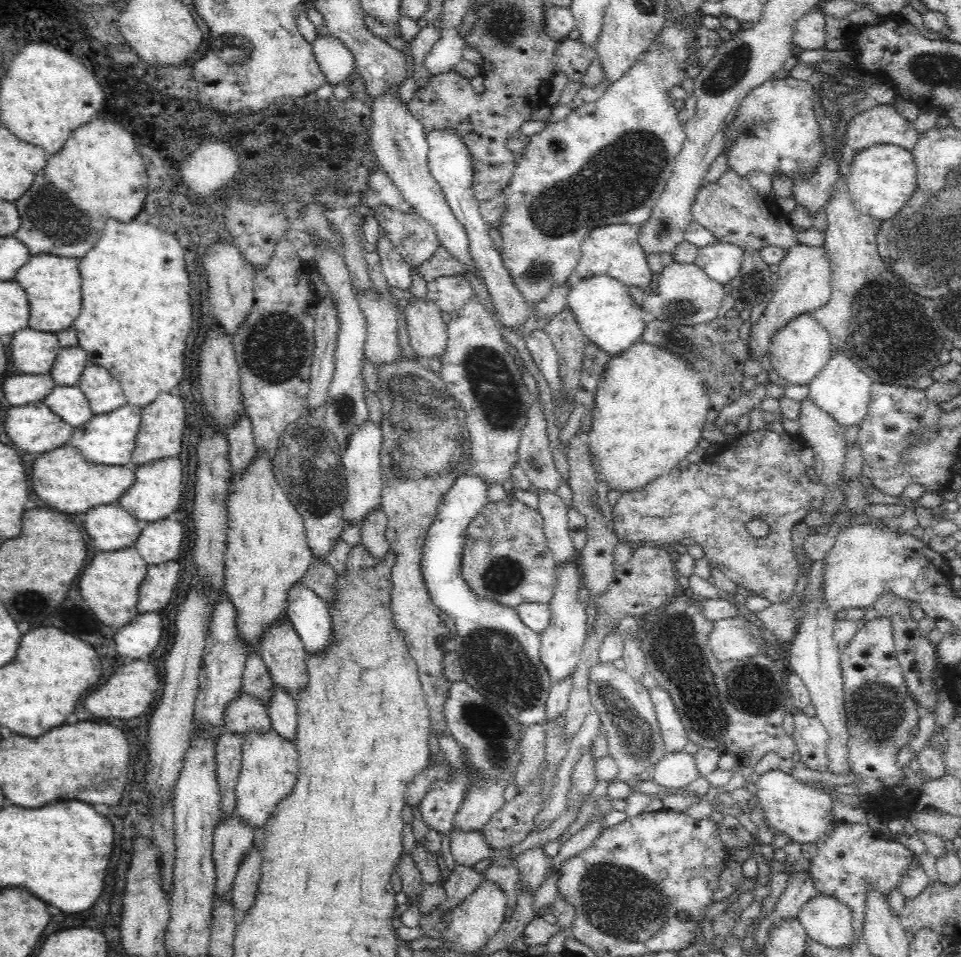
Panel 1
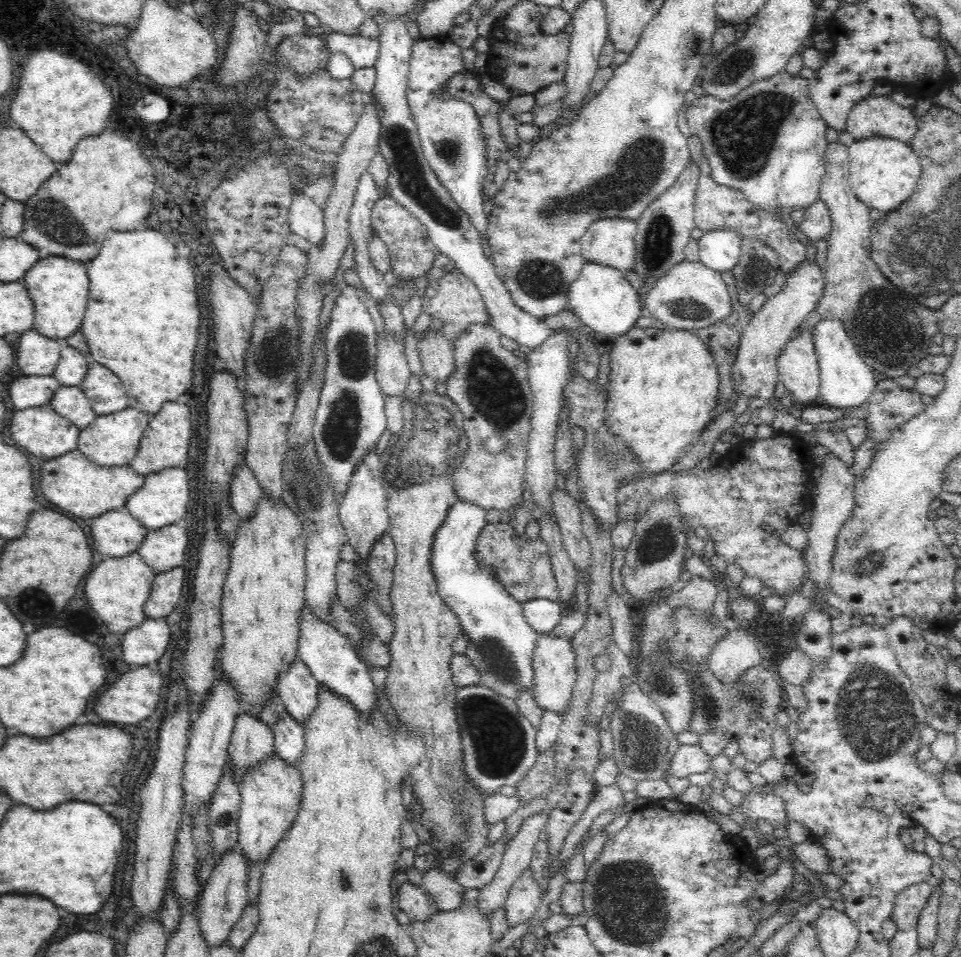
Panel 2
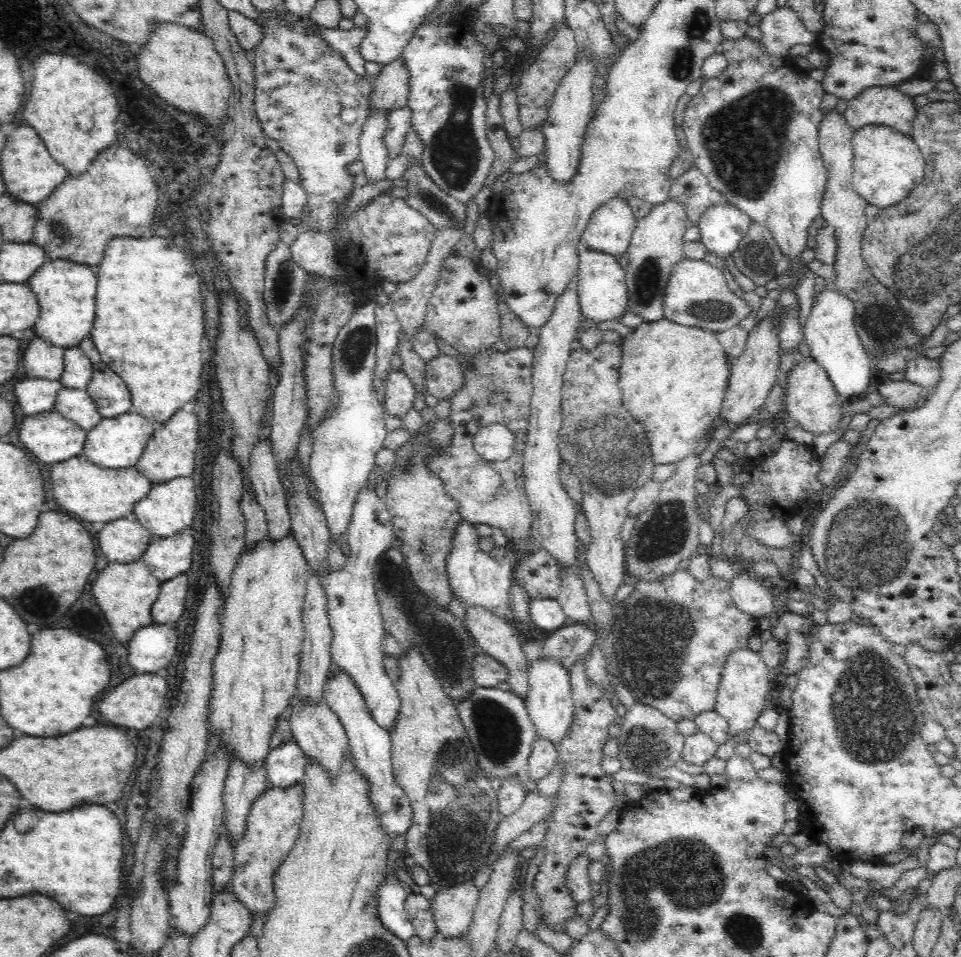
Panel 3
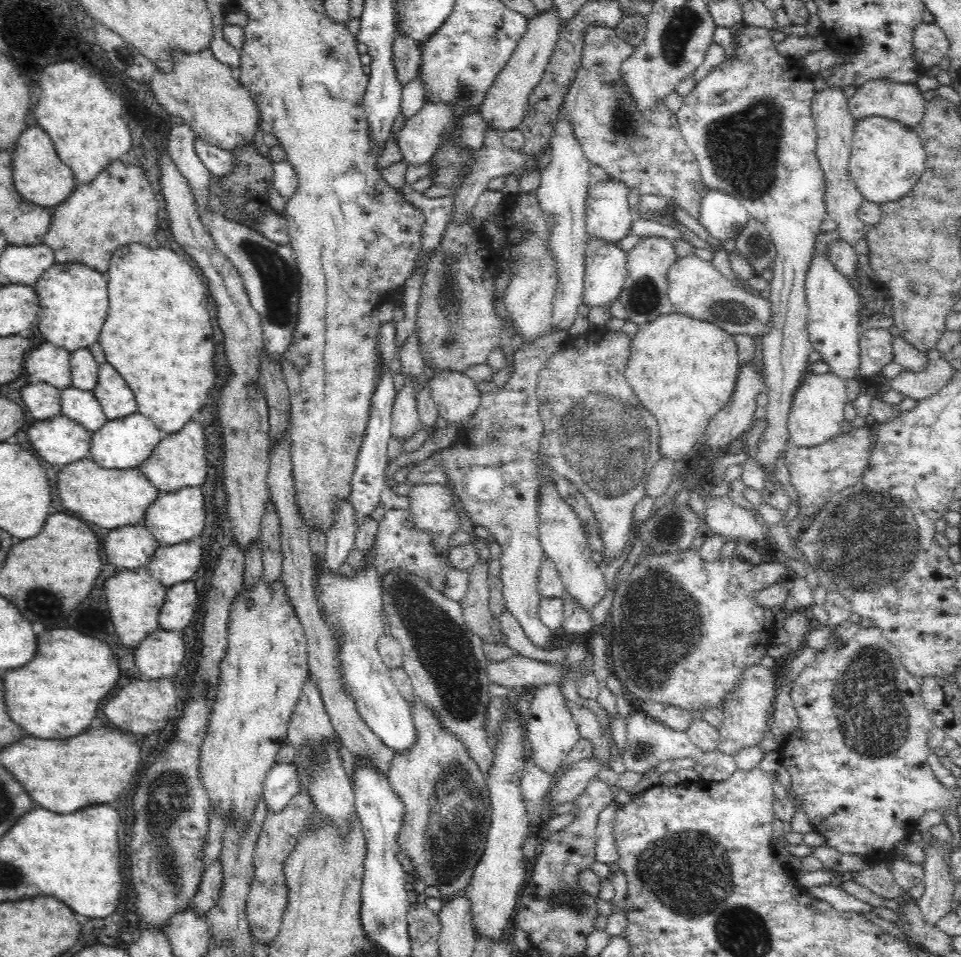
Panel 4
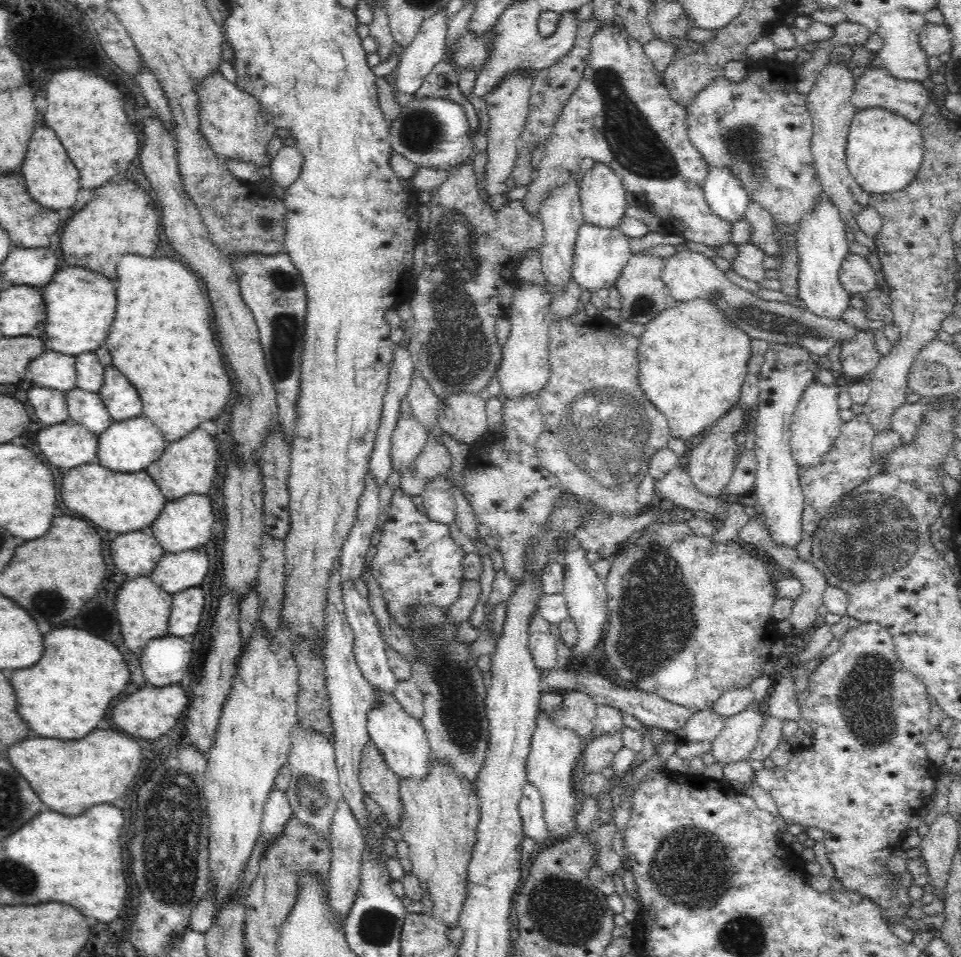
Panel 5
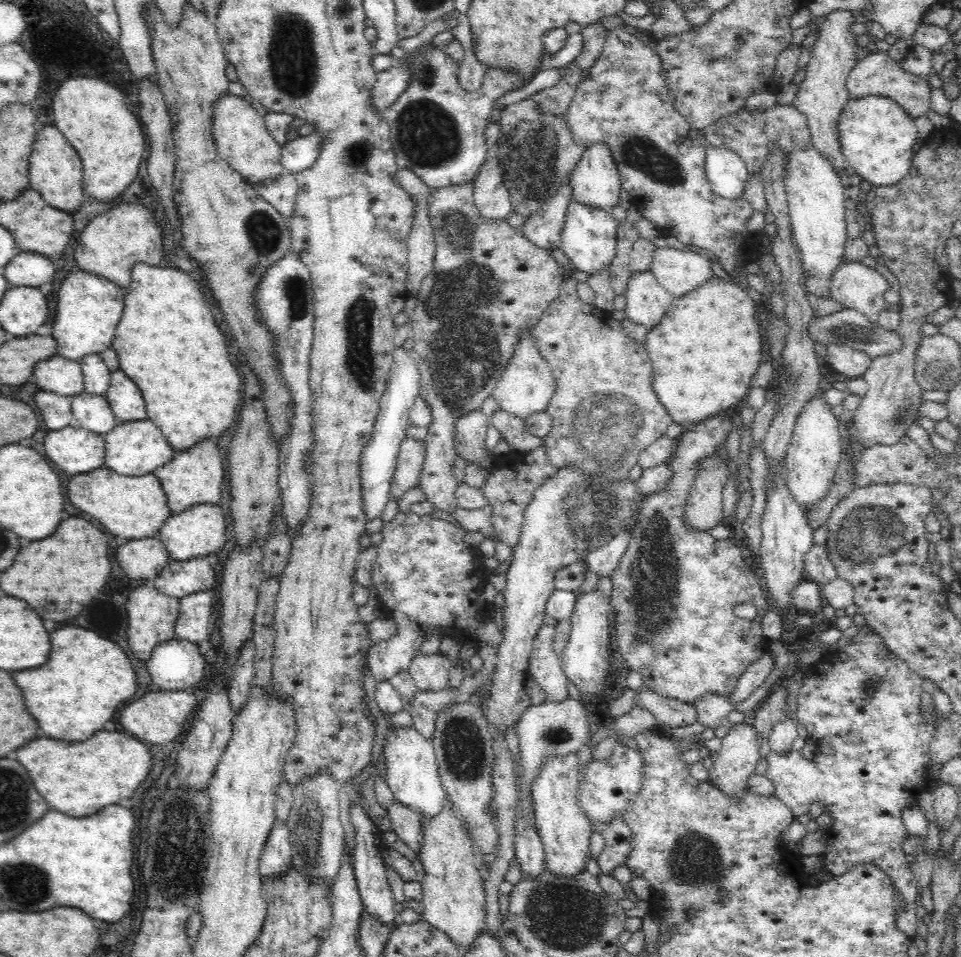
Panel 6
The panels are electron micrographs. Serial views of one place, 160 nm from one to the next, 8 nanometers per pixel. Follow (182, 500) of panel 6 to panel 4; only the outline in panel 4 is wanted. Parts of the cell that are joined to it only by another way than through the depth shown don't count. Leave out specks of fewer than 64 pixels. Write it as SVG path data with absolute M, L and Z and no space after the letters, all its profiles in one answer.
M195 419L188 420L178 432L162 436L153 454L139 464L137 469L147 476L159 492L174 492L184 486L200 486L206 478L205 444L202 422Z

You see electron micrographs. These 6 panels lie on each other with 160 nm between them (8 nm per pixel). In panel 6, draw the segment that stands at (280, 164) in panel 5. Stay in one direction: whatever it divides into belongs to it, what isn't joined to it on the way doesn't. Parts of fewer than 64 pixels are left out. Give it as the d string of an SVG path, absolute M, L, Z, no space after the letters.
M313 131L305 137L296 137L288 141L280 150L280 163L288 173L297 175L312 166L318 158L320 135Z

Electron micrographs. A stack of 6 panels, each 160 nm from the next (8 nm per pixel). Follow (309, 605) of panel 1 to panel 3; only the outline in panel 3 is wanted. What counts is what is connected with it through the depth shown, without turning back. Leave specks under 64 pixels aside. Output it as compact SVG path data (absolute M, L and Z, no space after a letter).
M334 664L331 667L323 688L325 689L324 700L335 712L336 717L346 730L349 754L351 754L355 770L359 774L363 774L368 783L371 783L370 799L380 812L380 827L383 828L388 839L393 840L398 834L404 834L410 828L413 821L413 808L403 789L396 785L392 777L390 734L374 721L362 693L356 688L356 683L338 665Z

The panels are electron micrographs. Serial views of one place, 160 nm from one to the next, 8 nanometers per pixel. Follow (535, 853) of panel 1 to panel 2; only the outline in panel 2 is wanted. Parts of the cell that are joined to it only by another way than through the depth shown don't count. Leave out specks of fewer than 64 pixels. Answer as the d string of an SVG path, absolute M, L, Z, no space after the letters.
M529 865L512 883L505 902L506 918L511 927L533 917L542 902L542 892L532 873Z

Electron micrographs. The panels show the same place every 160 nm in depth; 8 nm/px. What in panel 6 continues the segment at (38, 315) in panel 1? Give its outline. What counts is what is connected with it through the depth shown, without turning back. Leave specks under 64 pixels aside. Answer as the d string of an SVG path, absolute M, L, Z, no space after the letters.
M72 270L64 278L56 296L56 318L51 337L56 341L57 354L66 359L80 361L84 356L99 354L111 348L116 326L123 316L127 287L89 272Z

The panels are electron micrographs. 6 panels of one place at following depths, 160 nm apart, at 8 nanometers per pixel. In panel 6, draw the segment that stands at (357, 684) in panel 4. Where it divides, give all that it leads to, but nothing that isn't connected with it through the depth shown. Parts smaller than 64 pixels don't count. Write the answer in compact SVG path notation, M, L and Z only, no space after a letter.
M396 727L394 733L387 733L382 747L385 780L394 793L394 799L403 806L416 810L423 816L434 817L442 808L447 793L438 774L437 756L433 743L412 727Z

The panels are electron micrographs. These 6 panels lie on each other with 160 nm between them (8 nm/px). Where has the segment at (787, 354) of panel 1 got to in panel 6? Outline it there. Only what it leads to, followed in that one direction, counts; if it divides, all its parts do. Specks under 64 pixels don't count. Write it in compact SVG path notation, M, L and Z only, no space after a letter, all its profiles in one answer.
M818 393L814 394L802 410L792 428L792 438L786 446L785 466L787 471L787 485L789 492L804 511L810 510L832 485L832 476L836 474L842 452L842 443L838 427L838 417L831 411L831 406Z

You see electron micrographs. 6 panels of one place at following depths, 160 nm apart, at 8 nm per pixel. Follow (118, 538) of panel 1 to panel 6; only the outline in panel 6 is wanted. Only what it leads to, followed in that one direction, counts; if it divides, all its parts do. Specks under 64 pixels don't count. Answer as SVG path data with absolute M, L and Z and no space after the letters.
M156 536L122 542L116 560L130 578L153 580L170 559L164 543Z

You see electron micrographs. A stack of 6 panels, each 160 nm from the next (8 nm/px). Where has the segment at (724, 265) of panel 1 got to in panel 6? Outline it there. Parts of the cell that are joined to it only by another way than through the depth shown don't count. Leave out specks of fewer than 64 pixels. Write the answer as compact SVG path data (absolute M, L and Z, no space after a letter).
M724 147L705 149L704 170L712 192L723 200L740 200L746 192L749 173L736 152Z

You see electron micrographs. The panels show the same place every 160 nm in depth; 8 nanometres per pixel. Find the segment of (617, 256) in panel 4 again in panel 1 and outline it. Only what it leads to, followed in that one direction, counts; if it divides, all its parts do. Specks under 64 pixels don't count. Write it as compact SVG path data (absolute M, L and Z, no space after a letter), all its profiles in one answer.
M594 275L587 279L575 280L569 290L567 306L573 312L581 332L588 342L615 357L633 344L641 342L646 330L645 312L634 301L628 287L608 275Z

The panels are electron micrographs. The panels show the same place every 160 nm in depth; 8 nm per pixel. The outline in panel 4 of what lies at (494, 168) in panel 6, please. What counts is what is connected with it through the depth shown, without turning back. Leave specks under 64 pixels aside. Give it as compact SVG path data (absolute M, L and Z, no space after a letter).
M554 4L548 10L537 12L527 19L526 32L519 40L510 60L504 65L494 84L488 89L484 102L481 104L481 115L489 124L494 124L500 133L503 130L518 128L518 124L528 106L528 94L538 84L542 72L555 51L556 40L559 40L561 28L558 9Z

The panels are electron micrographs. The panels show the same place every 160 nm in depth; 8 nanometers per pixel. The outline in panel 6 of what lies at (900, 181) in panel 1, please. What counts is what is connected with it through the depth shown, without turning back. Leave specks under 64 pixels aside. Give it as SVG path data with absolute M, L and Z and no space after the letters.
M880 95L862 97L856 100L850 99L850 102L841 110L838 130L841 151L848 161L848 165L862 180L872 184L872 187L892 186L908 176L916 154L913 148L918 140L917 132L916 127L914 127L914 118L908 116L908 113L895 100Z

